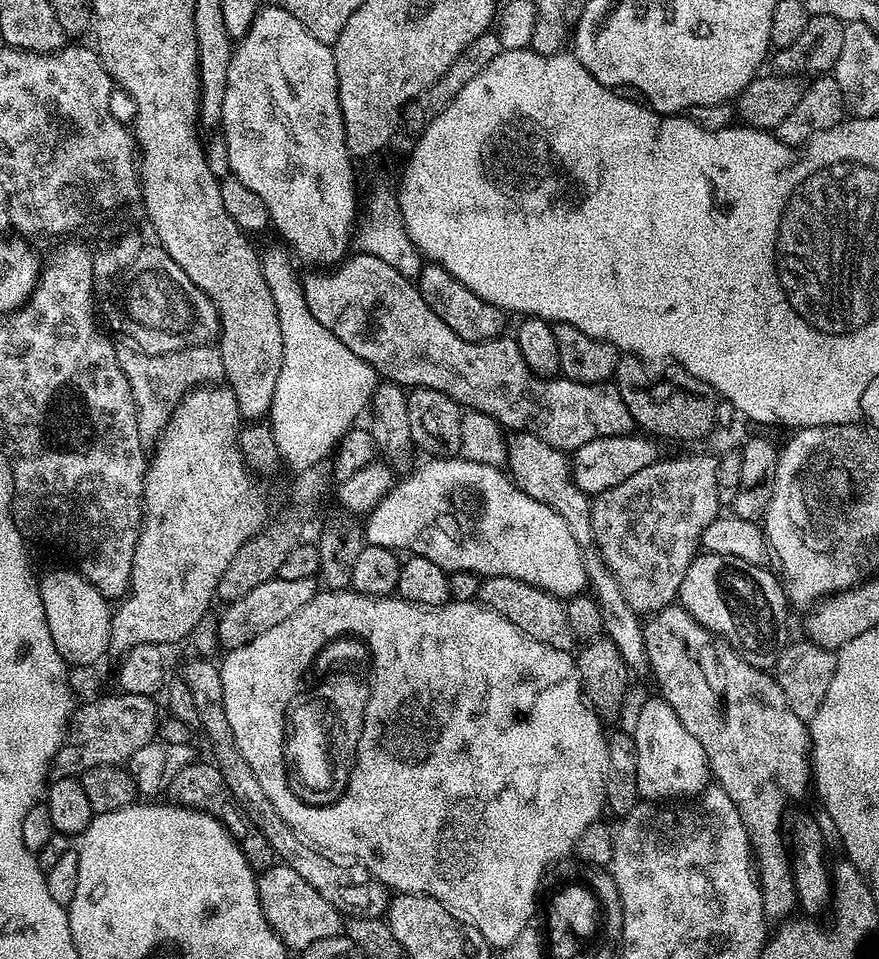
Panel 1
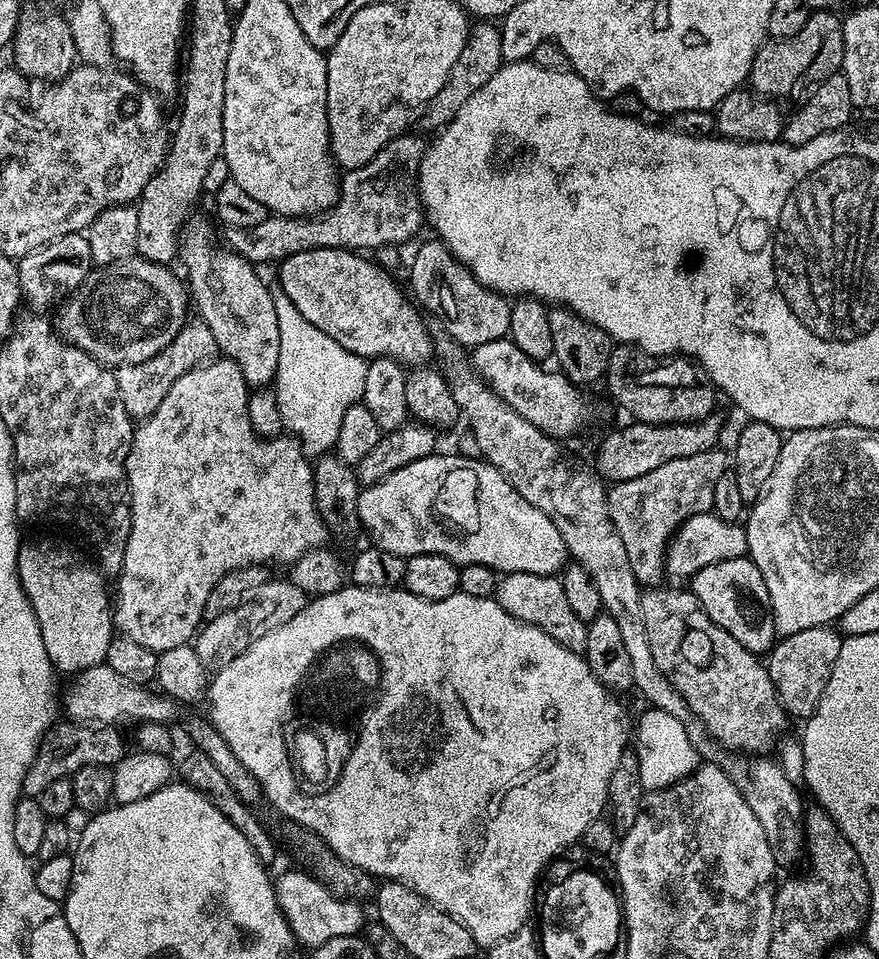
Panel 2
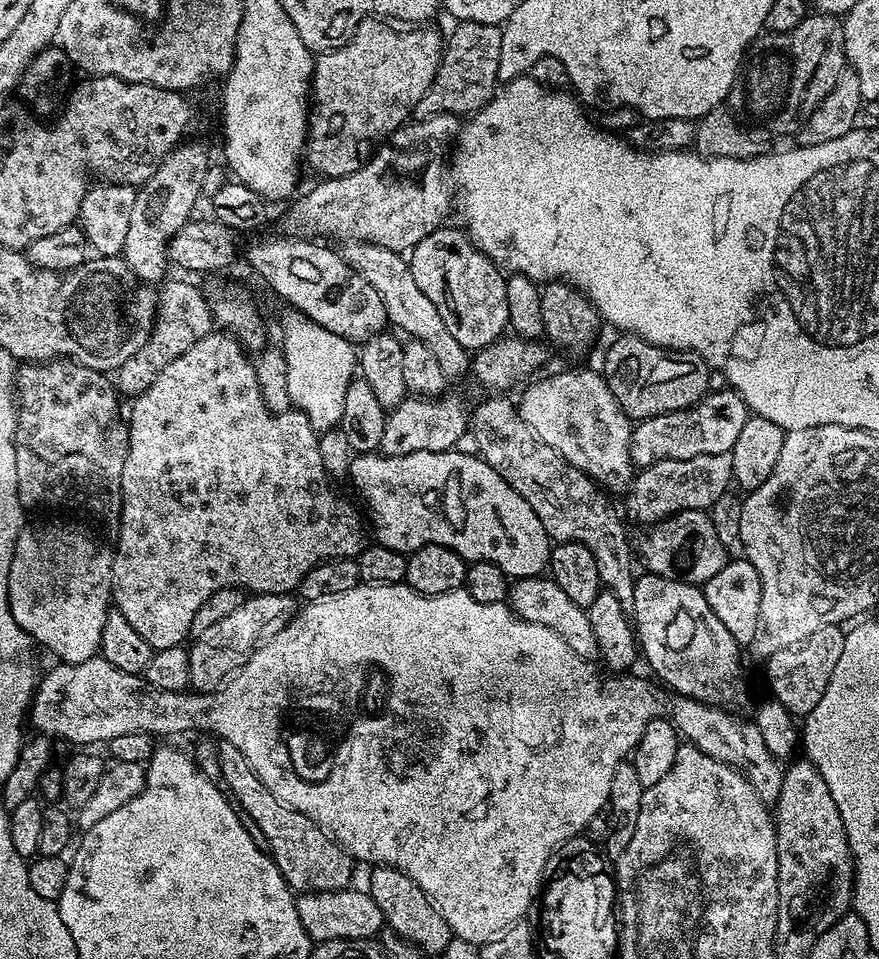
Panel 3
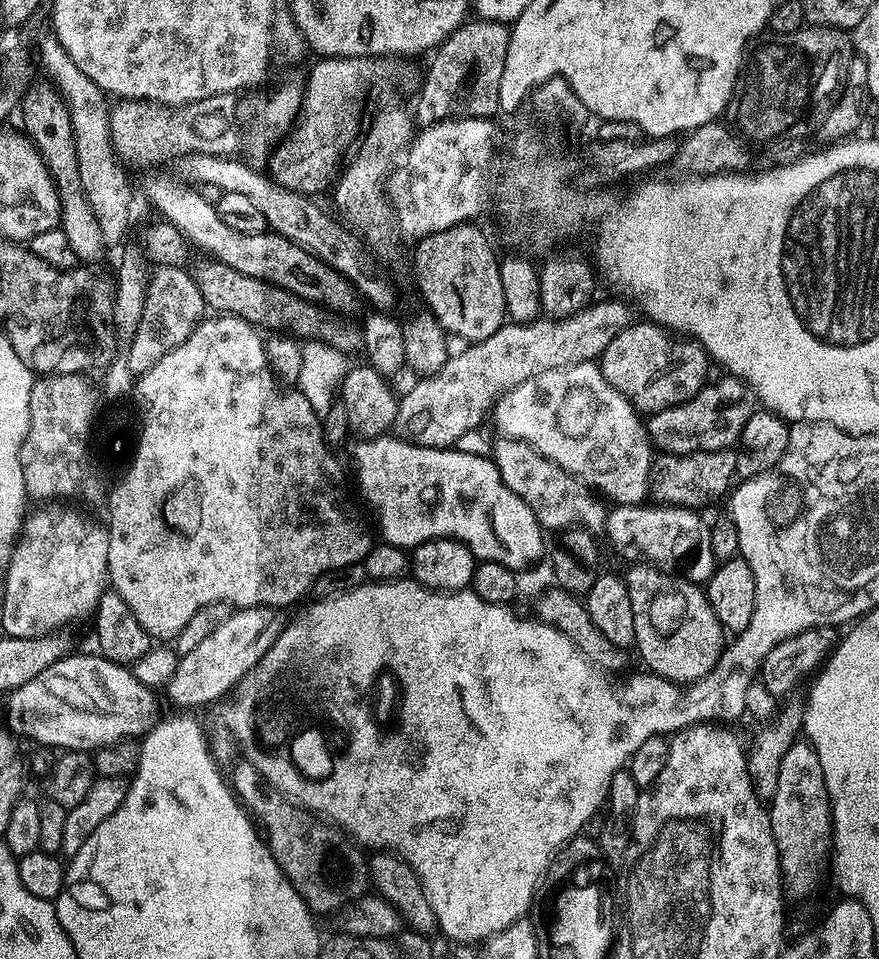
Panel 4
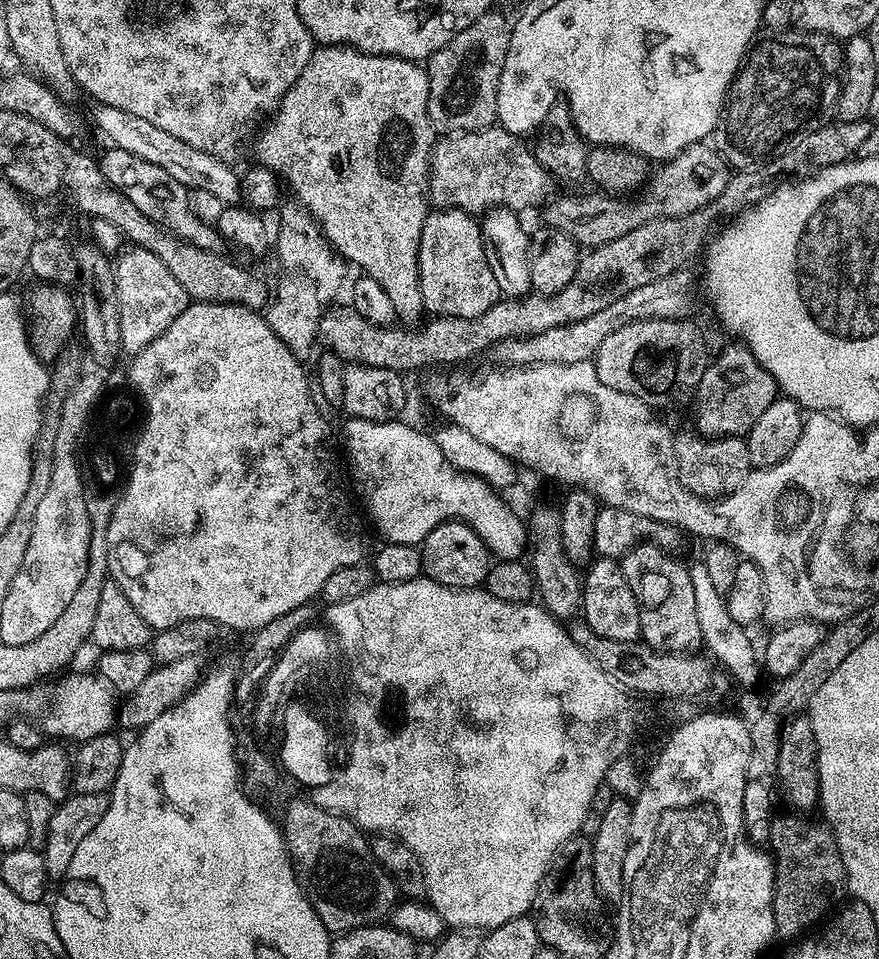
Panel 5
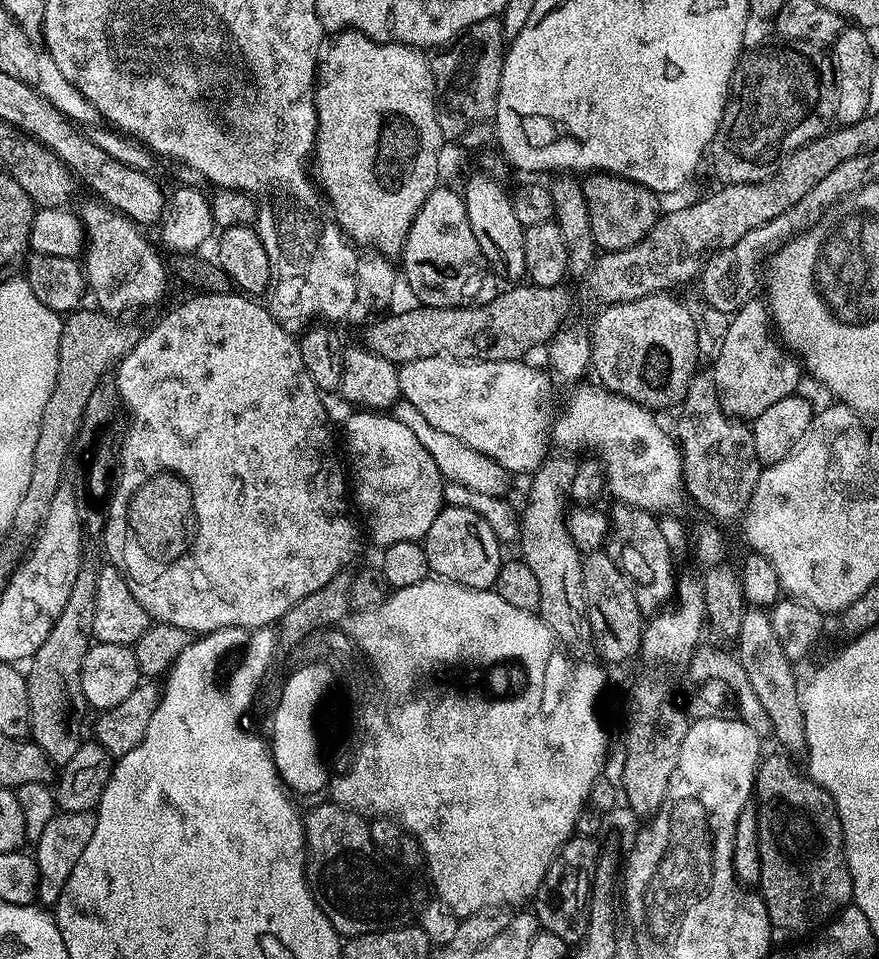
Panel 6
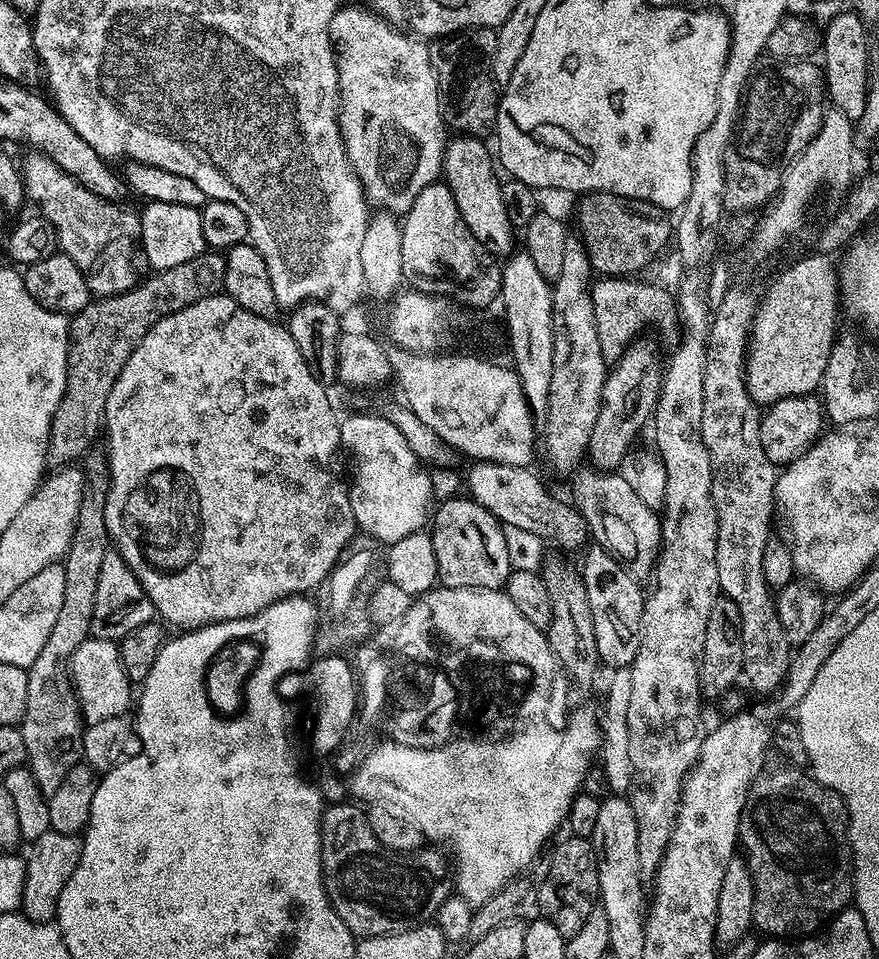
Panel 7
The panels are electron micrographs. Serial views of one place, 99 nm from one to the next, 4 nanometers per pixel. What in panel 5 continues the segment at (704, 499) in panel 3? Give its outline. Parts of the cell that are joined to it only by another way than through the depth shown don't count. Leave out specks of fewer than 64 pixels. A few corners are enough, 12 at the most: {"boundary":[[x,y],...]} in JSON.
{"boundary":[[677,431],[680,481],[708,500],[753,471],[747,439]]}

